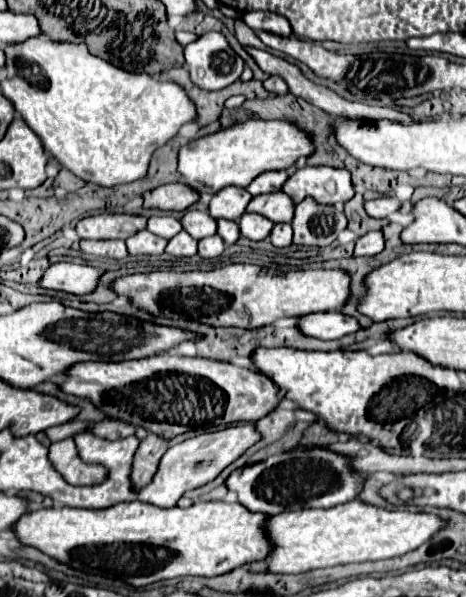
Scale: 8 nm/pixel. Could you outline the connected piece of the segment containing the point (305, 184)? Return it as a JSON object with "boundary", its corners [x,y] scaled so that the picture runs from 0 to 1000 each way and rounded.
{"boundary":[[[657,278],[635,285],[618,298],[609,322],[631,335],[631,342],[648,338],[657,328],[674,332],[682,342],[747,338],[760,328],[751,288],[708,278]]]}

